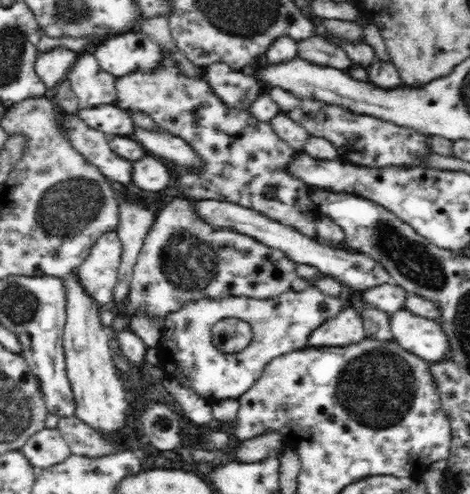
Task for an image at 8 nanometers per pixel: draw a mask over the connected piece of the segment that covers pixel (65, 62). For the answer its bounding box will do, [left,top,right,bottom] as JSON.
[35,47,78,94]

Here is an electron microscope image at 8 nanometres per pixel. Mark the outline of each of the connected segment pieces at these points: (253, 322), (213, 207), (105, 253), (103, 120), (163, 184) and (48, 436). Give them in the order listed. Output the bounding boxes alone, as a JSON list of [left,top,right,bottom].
[[156,284,342,403],[193,199,392,292],[76,230,123,307],[76,104,136,138],[130,156,174,192],[20,427,71,470]]

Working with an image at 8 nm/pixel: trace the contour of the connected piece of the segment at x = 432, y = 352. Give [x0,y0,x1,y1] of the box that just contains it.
[390,309,449,365]

